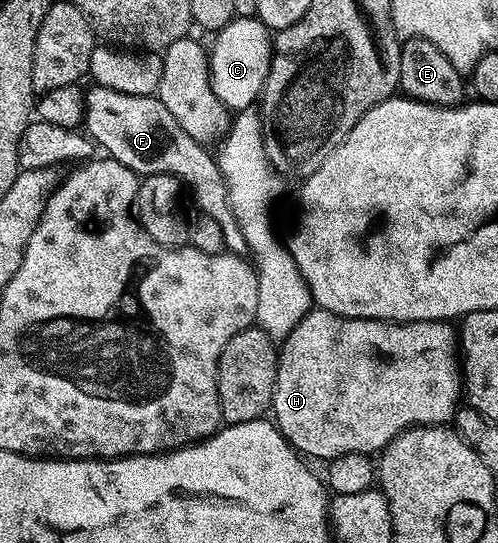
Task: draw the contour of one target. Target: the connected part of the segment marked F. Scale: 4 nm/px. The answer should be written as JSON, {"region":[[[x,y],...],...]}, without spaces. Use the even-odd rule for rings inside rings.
{"region":[[[93,84],[91,88],[92,90],[84,93],[82,125],[87,136],[99,148],[101,145],[107,156],[122,163],[122,167],[130,167],[130,171],[141,178],[159,173],[177,177],[186,186],[187,192],[188,189],[192,192],[192,197],[200,208],[199,212],[214,219],[218,227],[222,227],[225,250],[237,255],[247,254],[248,243],[242,227],[232,214],[226,179],[222,179],[222,171],[215,156],[205,146],[190,139],[190,135],[186,135],[182,127],[178,127],[178,119],[174,119],[174,115],[166,111],[159,96],[126,95],[122,91],[97,84]]]}

